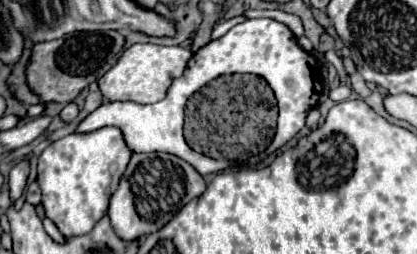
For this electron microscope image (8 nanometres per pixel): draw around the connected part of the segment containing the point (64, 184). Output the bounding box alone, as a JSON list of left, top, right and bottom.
[37,127,131,237]

